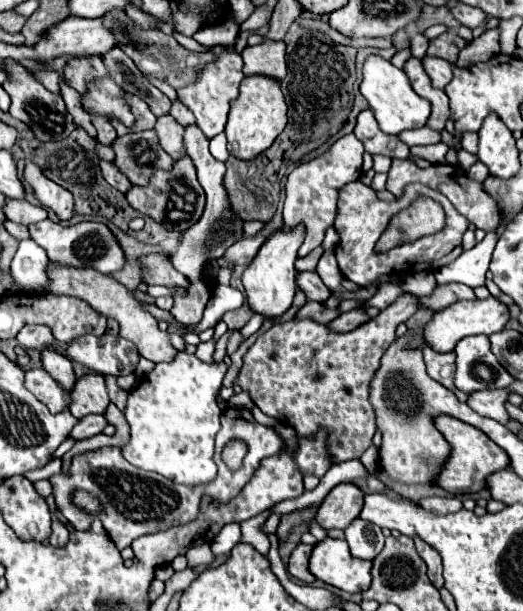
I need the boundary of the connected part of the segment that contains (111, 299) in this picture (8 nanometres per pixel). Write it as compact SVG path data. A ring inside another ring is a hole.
M50 263L48 275L50 275L50 285L46 289L42 289L42 293L66 293L66 295L84 299L100 315L116 319L120 325L120 335L124 339L132 341L138 347L140 355L154 363L172 361L176 357L178 351L170 345L168 333L158 329L158 321L148 311L144 311L140 307L140 303L134 299L134 295L124 285L120 285L116 279L102 275L102 273L94 273L94 269L64 269L54 263Z

